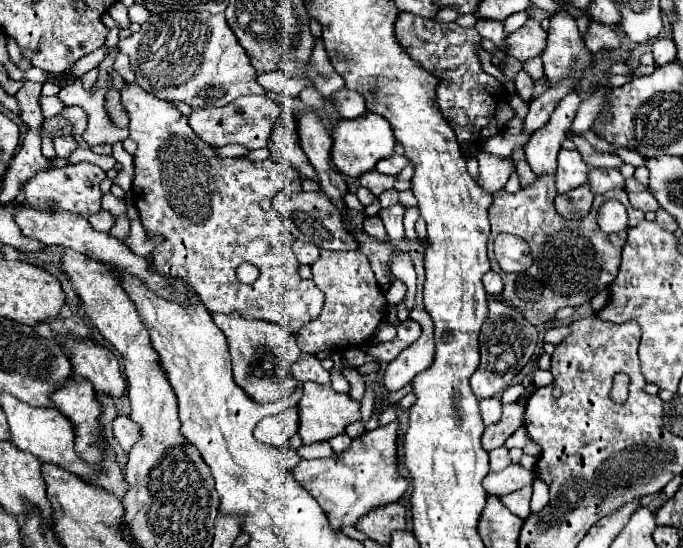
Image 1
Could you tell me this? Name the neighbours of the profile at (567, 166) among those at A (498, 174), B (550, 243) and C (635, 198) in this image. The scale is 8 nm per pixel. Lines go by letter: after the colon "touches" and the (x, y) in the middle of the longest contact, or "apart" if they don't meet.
A: apart
B: touches (555, 184)
C: apart

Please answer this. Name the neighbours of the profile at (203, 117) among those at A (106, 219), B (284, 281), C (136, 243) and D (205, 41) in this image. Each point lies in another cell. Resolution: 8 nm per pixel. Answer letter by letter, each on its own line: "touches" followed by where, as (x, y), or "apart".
A: apart
B: touches (198, 135)
C: apart
D: touches (230, 102)

